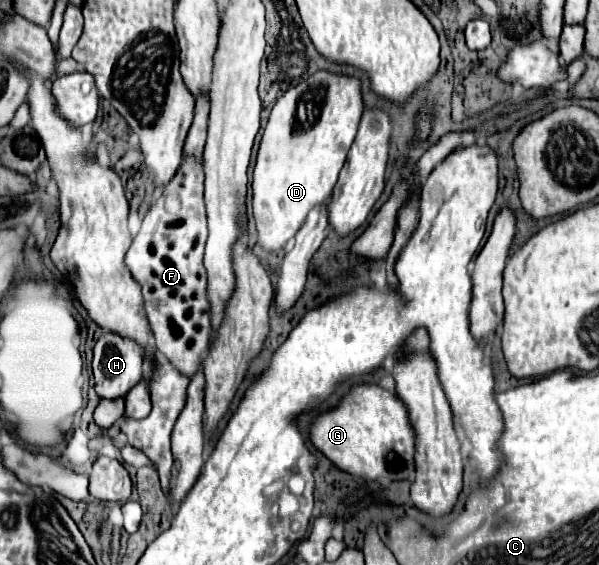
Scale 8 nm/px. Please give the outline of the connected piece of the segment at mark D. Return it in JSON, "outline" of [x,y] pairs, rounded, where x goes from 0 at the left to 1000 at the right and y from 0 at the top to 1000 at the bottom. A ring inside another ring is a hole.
{"outline":[[[528,126],[524,133],[504,140],[494,154],[471,165],[471,172],[454,189],[451,211],[437,235],[424,320],[421,320],[421,363],[424,363],[424,388],[431,405],[431,427],[447,444],[464,444],[504,402],[511,377],[544,356],[564,320],[564,306],[578,285],[581,264],[594,242],[594,228],[608,196],[604,179],[604,147],[598,136],[584,133],[558,133],[551,126]]]}

